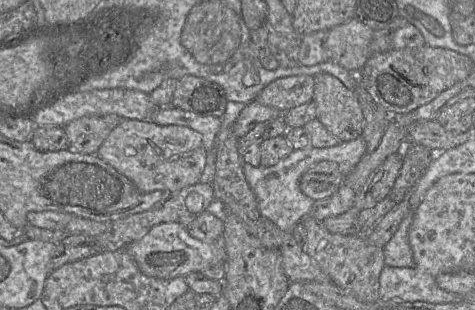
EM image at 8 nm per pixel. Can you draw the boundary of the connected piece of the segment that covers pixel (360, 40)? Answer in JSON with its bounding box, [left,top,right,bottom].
[327,18,373,72]

